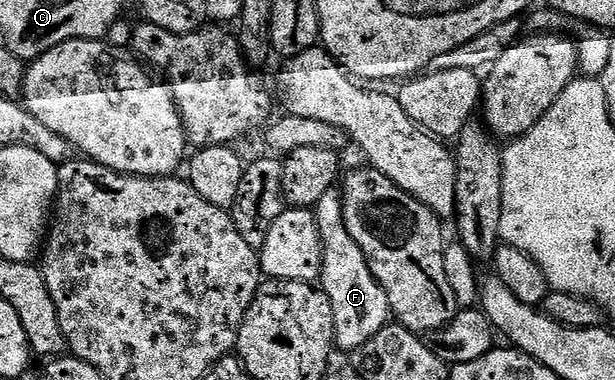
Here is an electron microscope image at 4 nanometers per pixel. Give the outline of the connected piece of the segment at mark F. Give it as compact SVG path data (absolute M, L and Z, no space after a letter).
M332 189L317 201L313 208L317 229L321 229L321 245L323 260L318 282L321 290L329 297L329 305L333 305L333 329L335 330L335 347L338 350L358 352L365 341L369 341L383 327L388 326L392 318L391 306L385 297L385 289L373 277L361 253L361 247L353 237L349 237L349 229L345 229L343 201L338 190Z

